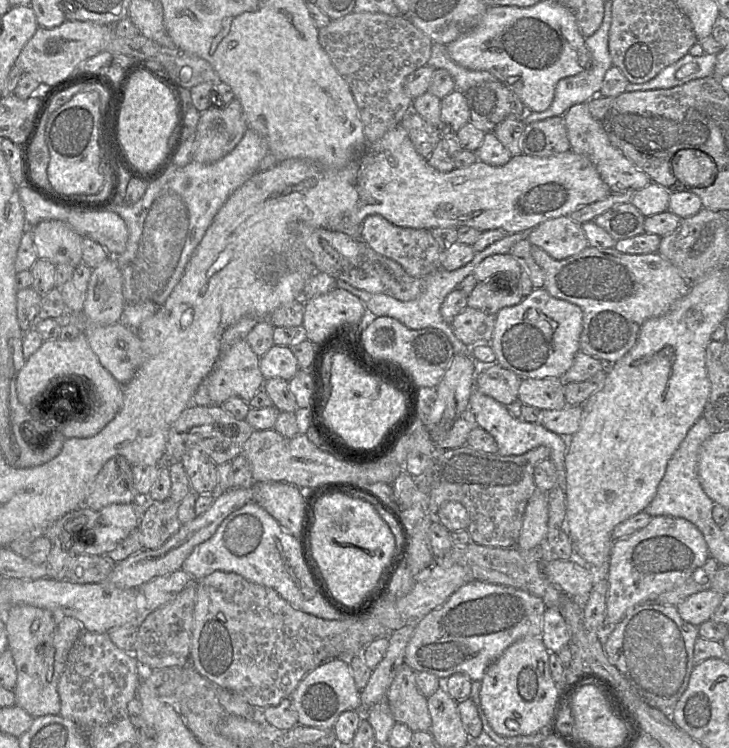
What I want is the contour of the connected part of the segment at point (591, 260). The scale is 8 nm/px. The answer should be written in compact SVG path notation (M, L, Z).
M532 245L531 254L545 273L544 288L555 298L576 304L583 312L580 351L612 365L635 345L641 326L649 319L667 313L690 288L689 281L670 261L659 253L625 254L613 248L588 246L580 253L562 260L552 258L540 247Z

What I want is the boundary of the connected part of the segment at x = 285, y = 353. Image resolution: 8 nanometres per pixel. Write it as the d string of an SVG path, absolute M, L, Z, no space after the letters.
M273 345L262 357L259 367L265 379L289 381L299 371L299 364L290 346Z

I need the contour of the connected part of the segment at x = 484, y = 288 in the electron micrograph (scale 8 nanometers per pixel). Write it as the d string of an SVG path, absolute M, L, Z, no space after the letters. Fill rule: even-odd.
M496 279L492 281L494 285L493 283L490 285L490 282L478 283L468 296L467 306L495 316L502 308L519 304L524 299L520 282L512 280L514 285L506 289L505 293L495 291L495 288L501 284L501 281Z

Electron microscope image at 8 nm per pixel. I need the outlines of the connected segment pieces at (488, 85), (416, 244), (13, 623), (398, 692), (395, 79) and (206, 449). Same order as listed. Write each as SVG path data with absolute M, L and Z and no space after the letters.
M486 81L464 92L470 111L470 121L485 132L494 128L508 116L518 116L523 121L529 111L517 94L503 82Z
M380 214L369 215L365 218L360 229L360 238L377 253L398 262L411 276L422 278L441 268L441 255L438 242L429 229L415 229L392 224Z
M26 604L9 606L4 613L8 649L17 671L15 703L33 718L59 715L61 701L58 682L65 670L68 655L84 631L81 623L61 611L51 611Z
M404 663L386 692L386 701L396 722L407 725L413 732L429 732L427 698L419 691L415 676L416 672Z
M351 12L319 30L319 42L338 73L347 81L363 124L367 144L383 137L388 131L401 124L404 117L412 111L413 99L405 91L405 80L416 69L427 65L432 40L416 28L406 15L390 16L383 13Z
M221 405L198 406L185 408L171 425L166 444L166 459L163 464L180 460L191 449L199 449L216 465L231 462L243 452L243 447L255 429L246 420L237 420Z

